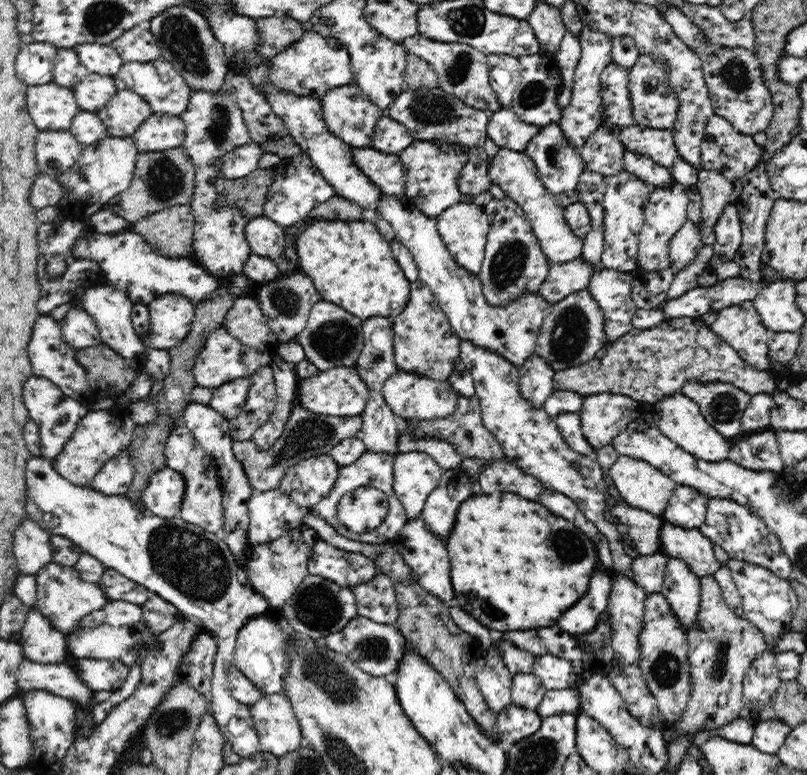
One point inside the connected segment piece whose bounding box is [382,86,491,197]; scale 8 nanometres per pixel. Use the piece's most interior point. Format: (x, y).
(430, 114)

